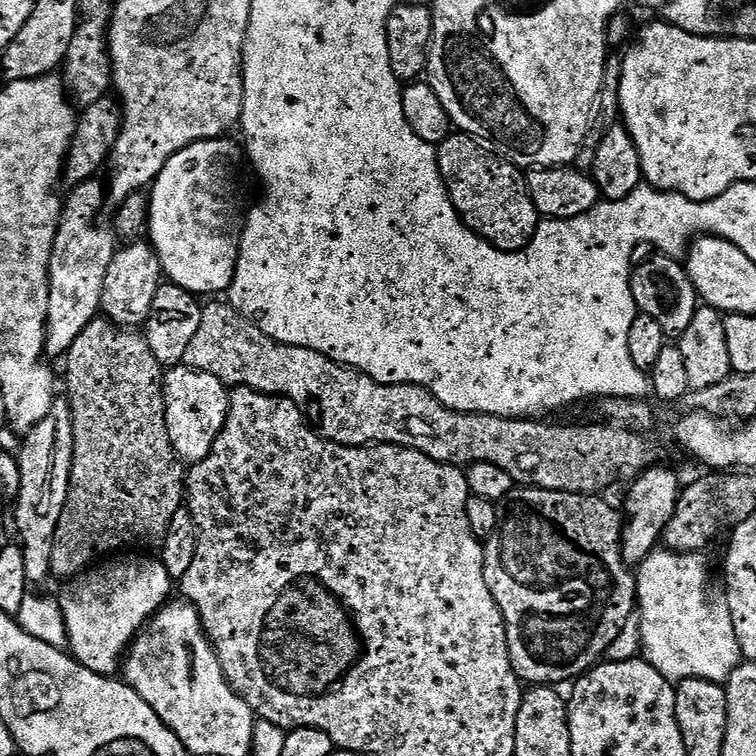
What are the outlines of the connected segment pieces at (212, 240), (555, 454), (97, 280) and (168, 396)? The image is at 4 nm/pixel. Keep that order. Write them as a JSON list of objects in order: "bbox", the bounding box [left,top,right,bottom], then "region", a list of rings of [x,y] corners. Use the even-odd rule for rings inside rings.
[{"bbox":[146,138,242,298],"region":[[[228,138],[218,140],[200,140],[196,144],[186,146],[178,154],[171,156],[162,166],[162,170],[157,174],[156,179],[150,185],[150,195],[148,196],[148,223],[146,225],[146,236],[150,241],[153,251],[160,262],[161,273],[171,283],[177,284],[182,290],[195,294],[203,298],[211,292],[227,293],[232,285],[232,279],[236,273],[236,259],[240,253],[240,234],[242,231],[241,217],[236,217],[236,188],[232,185],[232,144]]]},{"bbox":[288,350,661,494],"region":[[[314,350],[288,352],[288,356],[292,356],[292,364],[296,364],[296,380],[288,384],[292,401],[314,425],[316,435],[347,448],[396,444],[399,448],[418,450],[426,454],[426,458],[434,458],[443,464],[471,466],[488,462],[490,466],[498,466],[510,474],[516,486],[585,494],[599,493],[599,488],[608,488],[619,480],[631,482],[647,468],[657,467],[661,463],[660,448],[651,440],[651,435],[632,432],[619,424],[544,424],[548,422],[540,418],[514,420],[510,416],[455,412],[442,406],[424,388],[413,384],[379,384],[355,368],[345,368],[343,364],[336,364]]]},{"bbox":[46,178,118,357],"region":[[[91,178],[82,184],[77,184],[71,189],[72,193],[69,194],[68,200],[66,196],[66,203],[62,208],[62,215],[58,221],[58,227],[56,230],[56,239],[52,241],[52,254],[48,258],[48,263],[46,265],[46,288],[49,288],[48,296],[46,292],[46,336],[50,341],[50,352],[54,355],[63,357],[67,353],[69,346],[74,342],[74,338],[78,338],[78,334],[82,334],[82,330],[86,330],[89,324],[93,320],[97,319],[98,311],[100,309],[100,294],[102,292],[102,278],[106,276],[106,268],[109,266],[111,260],[114,258],[116,251],[118,249],[118,240],[111,231],[108,232],[104,228],[99,228],[92,219],[96,216],[96,207],[99,206],[103,200],[106,200],[106,192],[103,185],[99,184],[99,179]]]},{"bbox":[162,366,229,462],"region":[[[172,366],[162,376],[162,396],[164,392],[164,424],[168,427],[168,440],[172,448],[187,462],[204,460],[212,452],[212,443],[220,433],[224,425],[224,419],[228,414],[229,393],[225,385],[218,378],[208,373],[196,372],[185,366]]]}]

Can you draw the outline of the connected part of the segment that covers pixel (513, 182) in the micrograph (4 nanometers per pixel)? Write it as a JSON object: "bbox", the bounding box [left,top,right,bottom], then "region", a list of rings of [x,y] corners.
{"bbox":[436,134,542,252],"region":[[[449,134],[436,148],[436,161],[442,182],[448,191],[454,210],[460,220],[487,244],[493,244],[500,252],[518,252],[524,249],[536,232],[536,225],[542,217],[537,212],[534,202],[528,196],[528,186],[521,169],[515,168],[509,160],[504,160],[489,150],[481,141],[463,134]]]}

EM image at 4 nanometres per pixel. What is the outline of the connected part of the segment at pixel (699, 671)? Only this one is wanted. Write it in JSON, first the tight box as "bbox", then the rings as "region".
{"bbox":[635,550,742,684],"region":[[[657,550],[648,555],[643,564],[639,565],[638,571],[635,573],[636,578],[636,599],[635,607],[638,609],[638,620],[640,616],[640,644],[644,647],[642,652],[643,659],[648,661],[655,672],[661,672],[667,680],[679,682],[681,680],[709,680],[715,684],[724,684],[740,663],[742,657],[740,654],[740,644],[736,641],[736,635],[731,626],[726,626],[723,619],[716,620],[716,612],[708,605],[708,568],[700,561],[701,557],[696,554],[687,552],[670,552],[667,550]]]}

